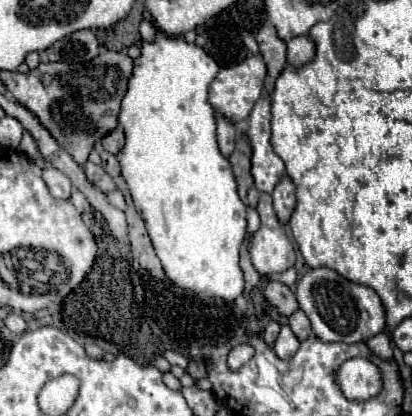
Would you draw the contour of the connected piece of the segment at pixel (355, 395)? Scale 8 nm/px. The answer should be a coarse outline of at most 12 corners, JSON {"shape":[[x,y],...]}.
{"shape":[[363,358],[337,372],[349,400],[381,392],[381,372]]}

